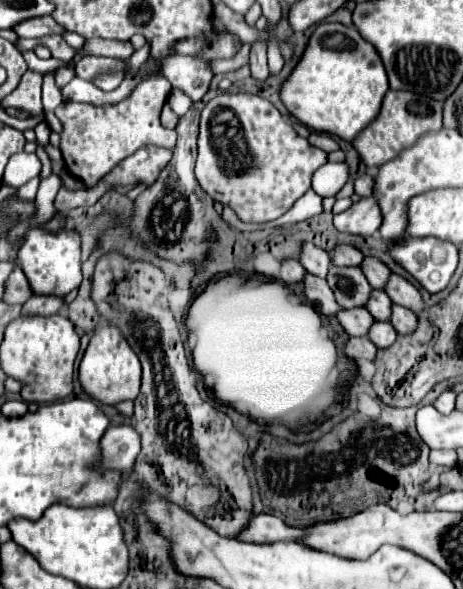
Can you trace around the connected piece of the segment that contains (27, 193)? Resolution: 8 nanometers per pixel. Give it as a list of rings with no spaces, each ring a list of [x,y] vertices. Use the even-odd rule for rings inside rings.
[[[39,176],[37,178],[31,178],[25,186],[21,186],[19,192],[17,192],[17,196],[23,198],[23,200],[31,200],[37,194],[37,186],[39,186]]]

